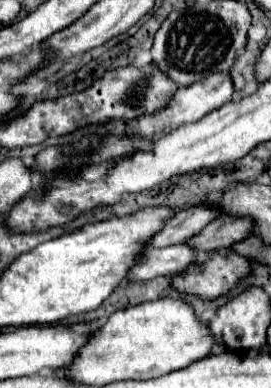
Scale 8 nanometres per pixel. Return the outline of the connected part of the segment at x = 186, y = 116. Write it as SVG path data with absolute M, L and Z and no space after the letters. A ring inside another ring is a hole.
M211 74L187 88L179 88L175 92L175 96L171 98L171 104L161 110L161 112L155 112L155 114L147 114L143 118L137 118L135 122L127 124L127 132L139 132L141 136L155 136L155 134L161 134L161 132L171 132L175 128L179 128L181 124L187 124L187 122L197 122L201 120L205 114L217 110L219 106L223 106L227 100L231 102L231 94L233 94L233 80L229 74Z

